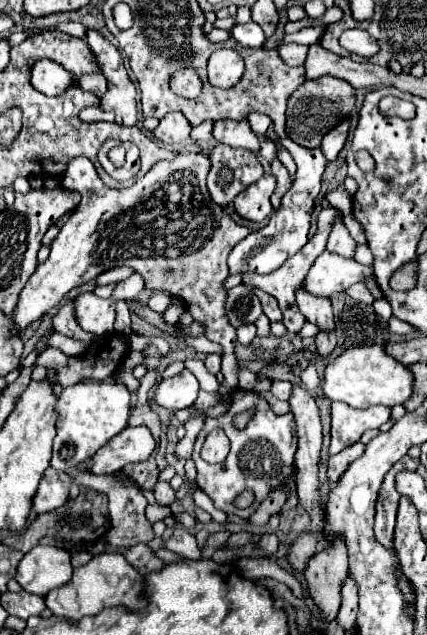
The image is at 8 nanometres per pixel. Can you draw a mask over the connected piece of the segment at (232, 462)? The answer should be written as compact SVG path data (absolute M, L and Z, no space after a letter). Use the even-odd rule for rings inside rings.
M237 391L233 393L233 401L231 401L231 407L229 411L219 417L219 419L207 419L205 427L201 429L197 441L195 441L195 453L193 453L193 461L197 465L197 485L199 489L203 489L209 499L215 503L217 509L225 511L227 515L233 513L233 515L239 515L243 519L251 517L259 503L267 497L267 493L281 485L289 473L291 473L291 463L293 463L293 457L295 457L295 421L293 421L293 415L287 413L283 417L277 417L269 403L265 399L259 399L257 395L253 393L247 393L247 391ZM239 411L253 411L249 423L245 429L235 429L233 427L233 419L235 415L239 415ZM215 427L221 427L227 437L231 439L231 451L227 455L227 459L219 465L207 465L201 457L199 457L199 451L201 451L201 445L205 441L205 437L215 429ZM243 489L251 489L255 493L255 503L247 509L237 509L233 505L233 499L243 491Z

